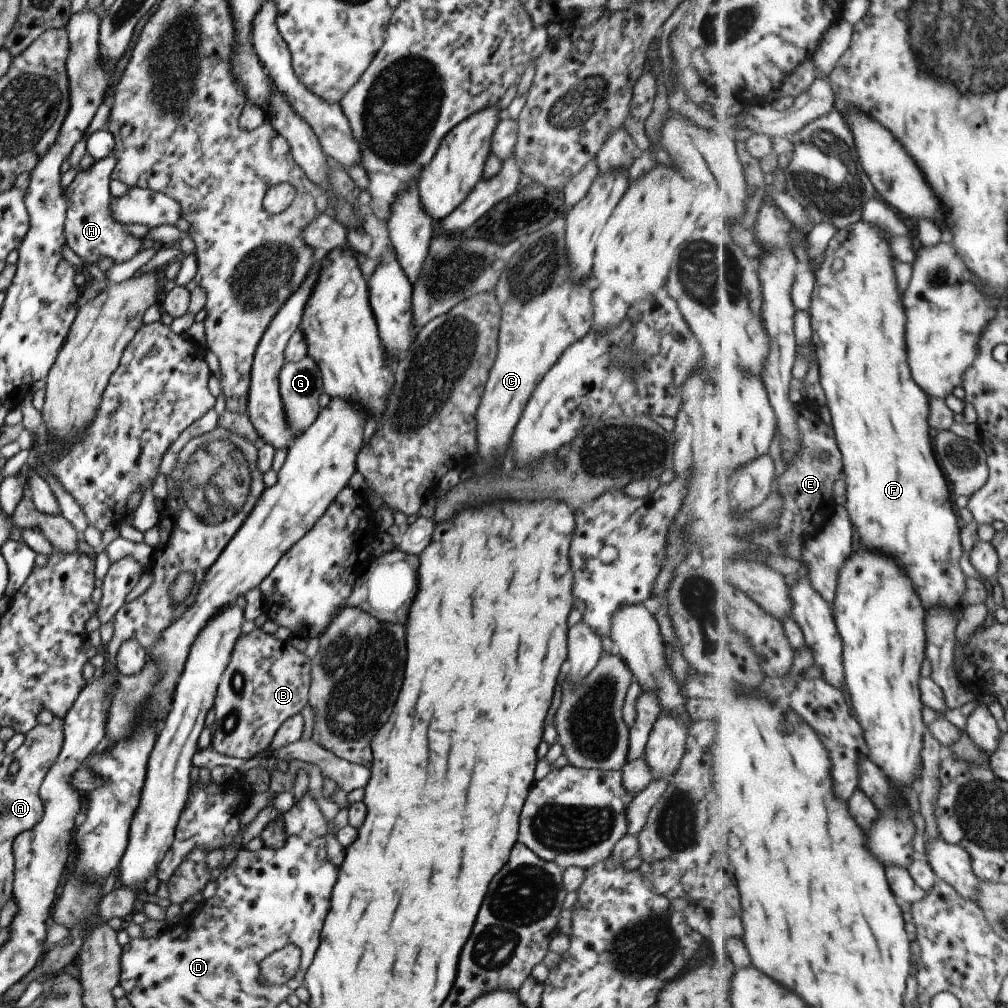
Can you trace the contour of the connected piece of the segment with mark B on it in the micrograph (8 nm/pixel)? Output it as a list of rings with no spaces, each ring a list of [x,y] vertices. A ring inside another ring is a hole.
[[[261,628],[240,635],[231,654],[230,662],[222,673],[214,701],[215,720],[212,725],[211,748],[225,754],[248,760],[271,746],[276,731],[283,722],[300,713],[306,706],[311,685],[311,658]]]

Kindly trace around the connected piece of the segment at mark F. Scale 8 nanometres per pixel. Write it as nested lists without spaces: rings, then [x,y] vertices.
[[[858,222],[852,224],[846,230],[840,230],[834,240],[830,242],[828,252],[824,252],[821,259],[821,267],[817,270],[817,287],[813,296],[813,305],[810,310],[813,316],[813,342],[816,344],[820,360],[821,384],[826,390],[828,407],[832,416],[832,424],[837,430],[837,439],[842,440],[842,452],[846,452],[846,474],[848,474],[848,484],[850,484],[850,500],[848,500],[848,510],[852,514],[854,524],[860,528],[864,544],[874,550],[884,550],[890,556],[898,556],[906,568],[910,568],[910,576],[918,580],[918,588],[922,588],[922,598],[932,607],[950,607],[952,610],[962,611],[969,602],[965,594],[967,580],[964,570],[962,570],[962,556],[964,556],[962,528],[960,528],[960,518],[952,502],[952,490],[950,482],[946,480],[936,452],[932,444],[932,428],[930,428],[930,396],[924,392],[924,388],[914,380],[912,368],[908,362],[908,314],[904,306],[904,298],[898,288],[898,278],[896,278],[896,260],[892,252],[892,242],[888,232],[884,232],[880,226],[870,224],[870,222]]]

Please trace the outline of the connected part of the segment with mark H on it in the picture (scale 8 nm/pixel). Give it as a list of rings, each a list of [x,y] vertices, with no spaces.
[[[114,155],[95,160],[87,170],[79,169],[74,180],[65,189],[67,200],[67,213],[65,214],[64,236],[68,246],[82,260],[97,264],[101,256],[111,258],[114,264],[126,262],[138,254],[142,240],[124,232],[121,225],[110,214],[109,204],[111,198],[109,182],[110,174],[116,166]]]

